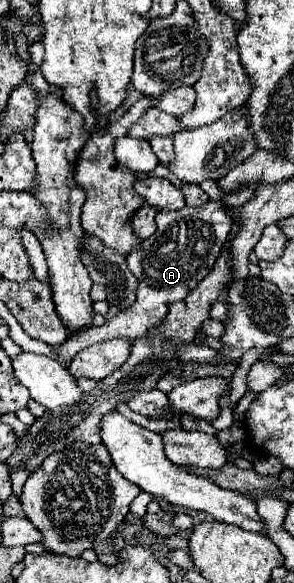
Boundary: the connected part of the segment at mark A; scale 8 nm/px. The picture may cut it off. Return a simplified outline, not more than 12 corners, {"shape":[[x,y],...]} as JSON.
{"shape":[[221,201],[159,211],[127,255],[135,303],[53,351],[71,361],[137,341],[213,269],[233,219]]}

